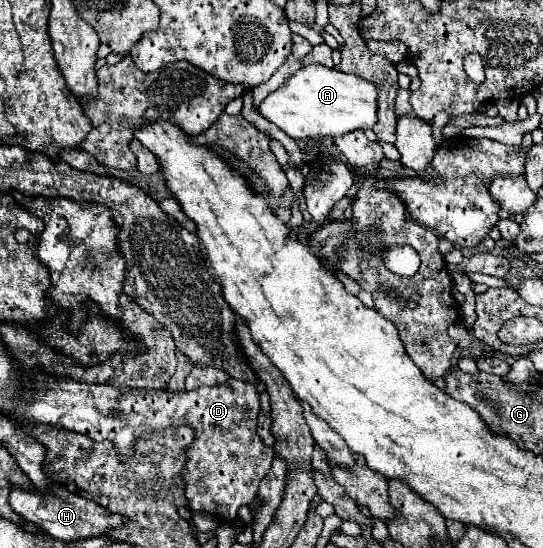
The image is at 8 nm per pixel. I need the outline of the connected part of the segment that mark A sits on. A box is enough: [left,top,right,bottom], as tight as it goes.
[259,63,379,139]

